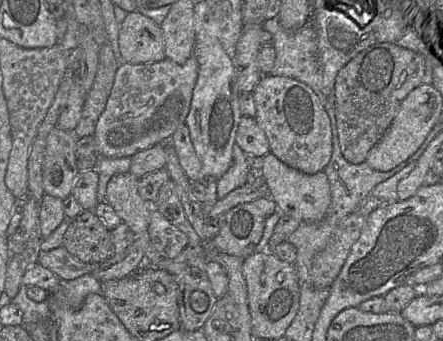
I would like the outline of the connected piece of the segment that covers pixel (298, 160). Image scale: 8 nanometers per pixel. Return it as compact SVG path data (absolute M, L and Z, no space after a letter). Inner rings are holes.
M263 75L253 90L254 119L264 131L270 153L305 174L323 171L332 155L329 117L319 97L305 83L289 77Z

